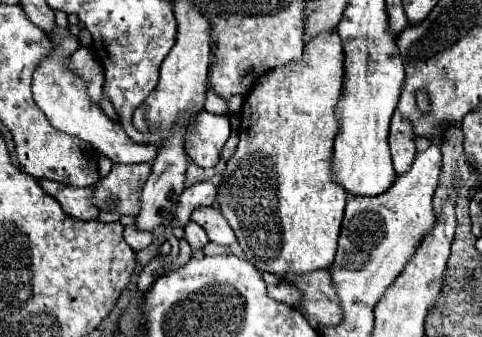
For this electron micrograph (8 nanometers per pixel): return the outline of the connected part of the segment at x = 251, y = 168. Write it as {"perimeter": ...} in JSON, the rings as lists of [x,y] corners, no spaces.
{"perimeter":[[[336,31],[332,33],[322,33],[318,35],[316,39],[312,39],[306,49],[304,49],[304,55],[300,59],[300,63],[294,63],[294,67],[276,67],[274,71],[266,71],[266,75],[262,75],[258,79],[258,83],[252,87],[252,93],[244,99],[244,107],[240,111],[240,119],[242,119],[242,125],[238,129],[238,135],[240,135],[240,143],[238,143],[238,149],[234,153],[234,157],[226,163],[226,169],[222,173],[222,183],[218,187],[218,207],[220,207],[220,213],[226,217],[226,221],[230,223],[246,259],[256,267],[256,269],[262,269],[262,271],[268,271],[268,273],[274,273],[274,275],[284,275],[284,273],[296,273],[296,275],[302,275],[302,273],[310,273],[310,271],[316,271],[316,269],[328,269],[334,261],[334,255],[336,255],[336,245],[338,245],[338,235],[340,235],[340,223],[342,223],[342,215],[344,215],[344,205],[346,205],[346,199],[348,195],[342,191],[342,187],[338,187],[338,183],[334,183],[334,177],[330,175],[330,167],[332,167],[332,155],[334,155],[334,137],[338,133],[338,121],[336,121],[336,115],[334,115],[334,107],[340,99],[340,93],[342,93],[342,81],[344,79],[344,49],[342,49],[342,41],[338,39]]]}

